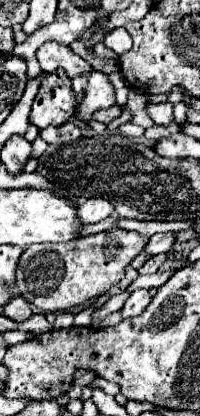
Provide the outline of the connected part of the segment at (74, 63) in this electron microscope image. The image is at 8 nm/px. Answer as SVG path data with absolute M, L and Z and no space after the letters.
M44 43L38 53L36 53L38 61L40 61L40 67L44 73L52 73L54 69L64 69L66 75L70 79L78 77L78 75L84 75L84 73L90 73L92 71L92 65L88 61L84 61L82 57L78 57L70 47L66 45L60 45L60 43Z

